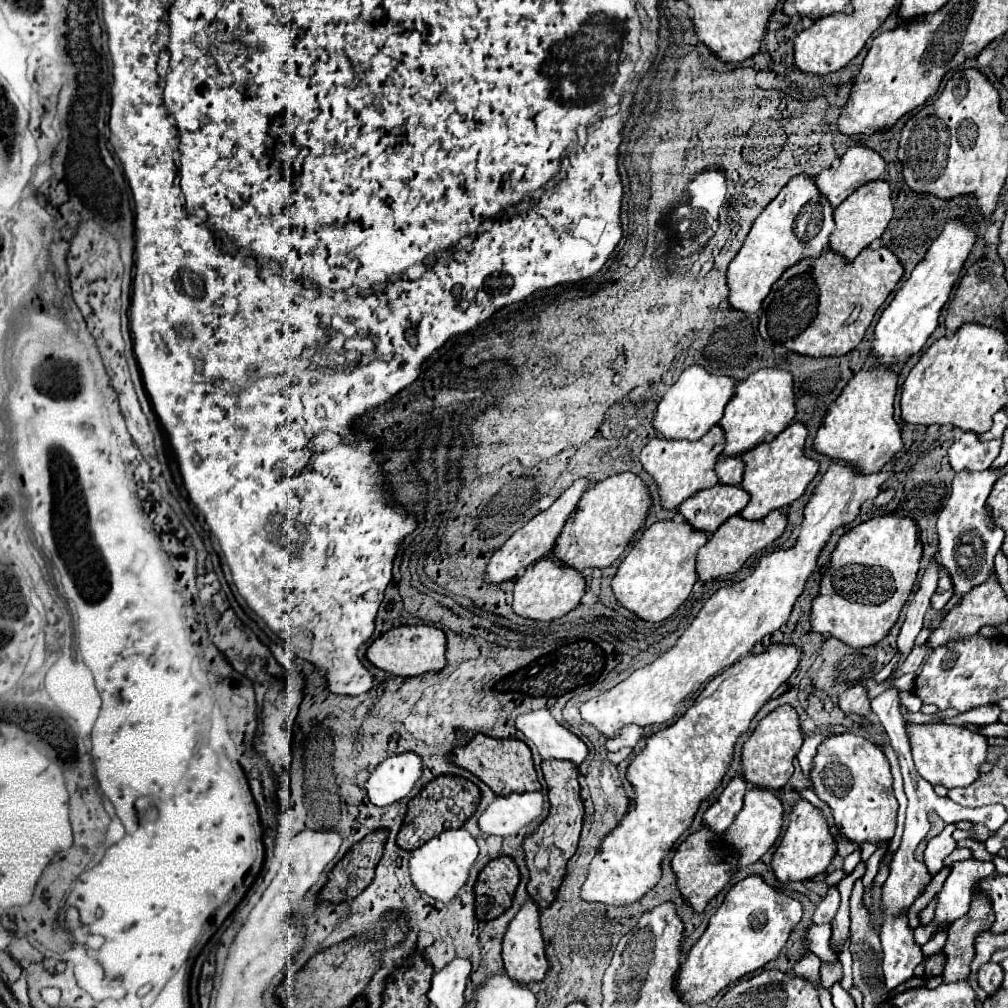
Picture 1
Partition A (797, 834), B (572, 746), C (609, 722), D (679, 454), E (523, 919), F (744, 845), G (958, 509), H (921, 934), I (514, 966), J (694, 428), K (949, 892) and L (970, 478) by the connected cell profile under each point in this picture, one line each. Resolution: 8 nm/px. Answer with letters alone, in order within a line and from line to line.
A
B
C
D
E I
F
G L
H K
J

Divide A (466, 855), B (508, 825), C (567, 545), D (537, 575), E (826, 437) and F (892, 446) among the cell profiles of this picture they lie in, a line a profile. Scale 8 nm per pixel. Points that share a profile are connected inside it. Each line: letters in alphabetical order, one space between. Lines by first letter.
A
B
C
D
E F

